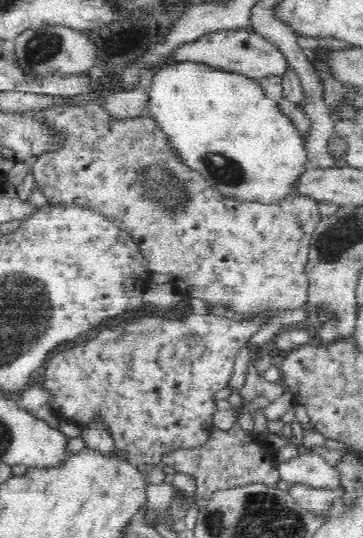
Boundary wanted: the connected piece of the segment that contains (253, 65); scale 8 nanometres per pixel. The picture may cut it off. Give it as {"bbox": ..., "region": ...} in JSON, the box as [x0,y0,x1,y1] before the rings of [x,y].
{"bbox":[140,28,288,85],"region":[[[244,28],[217,29],[217,31],[206,32],[196,39],[179,43],[165,58],[150,66],[145,75],[142,75],[140,81],[146,85],[160,69],[164,69],[168,65],[176,65],[176,63],[200,63],[212,69],[244,75],[244,77],[256,79],[257,81],[272,74],[281,77],[283,71],[288,67],[282,53],[278,51],[273,43],[264,39],[262,34]]]}

